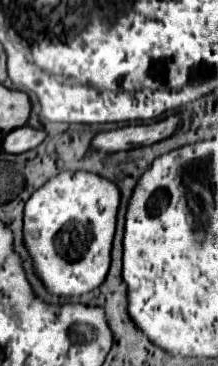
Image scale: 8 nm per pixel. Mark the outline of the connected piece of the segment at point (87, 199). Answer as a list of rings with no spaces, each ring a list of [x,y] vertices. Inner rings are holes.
[[[65,170],[45,182],[25,204],[25,246],[39,278],[57,296],[79,296],[97,288],[109,270],[109,248],[115,234],[119,188],[91,172]],[[79,236],[79,254],[77,254]]]

